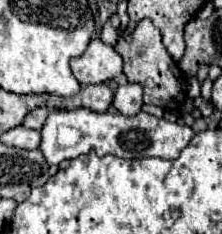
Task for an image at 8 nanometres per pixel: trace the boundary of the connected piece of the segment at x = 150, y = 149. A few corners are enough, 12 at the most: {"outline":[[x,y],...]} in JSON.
{"outline":[[147,112],[49,114],[41,152],[177,158],[193,130]]}

